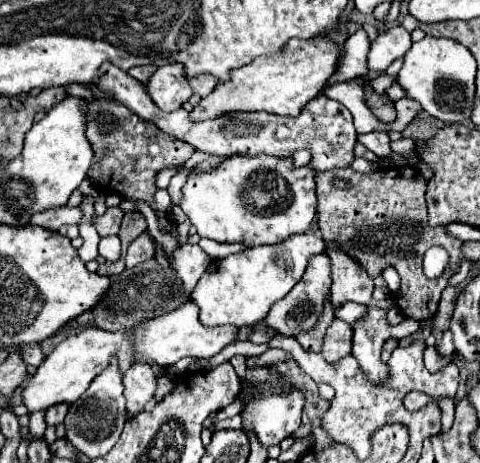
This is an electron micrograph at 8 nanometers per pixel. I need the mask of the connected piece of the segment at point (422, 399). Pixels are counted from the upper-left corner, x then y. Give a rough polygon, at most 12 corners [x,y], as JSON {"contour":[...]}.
{"contour":[[418,390],[404,396],[408,412],[418,411],[432,398]]}

